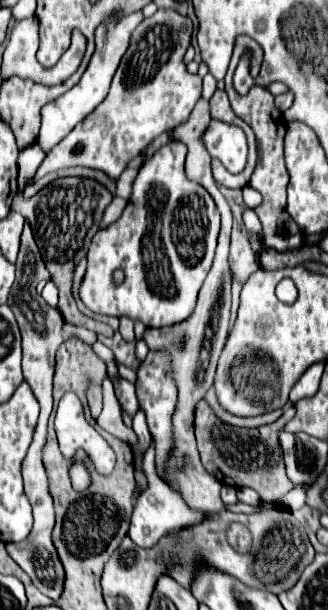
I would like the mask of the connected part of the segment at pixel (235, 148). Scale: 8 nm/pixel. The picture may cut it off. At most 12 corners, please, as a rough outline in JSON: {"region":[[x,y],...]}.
{"region":[[212,119],[203,142],[229,172],[247,164],[239,126]]}

